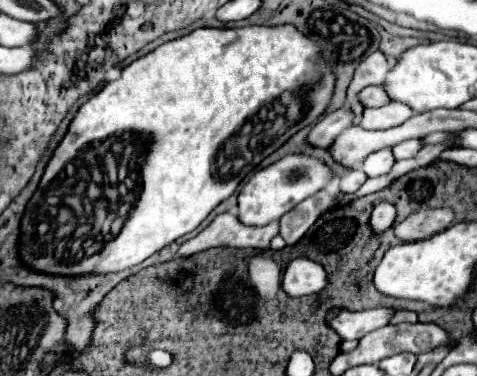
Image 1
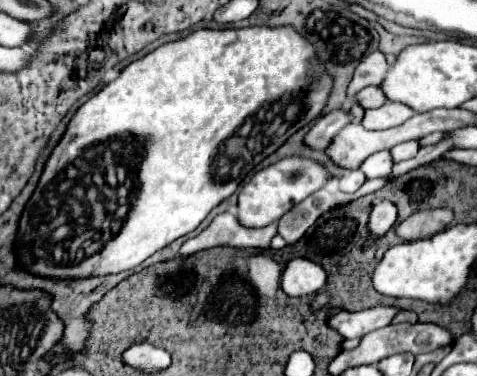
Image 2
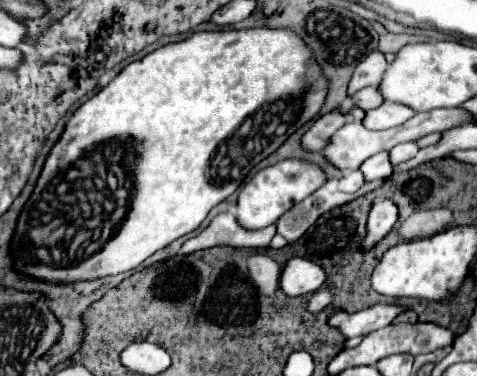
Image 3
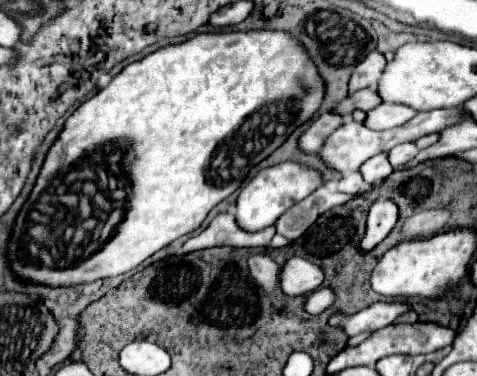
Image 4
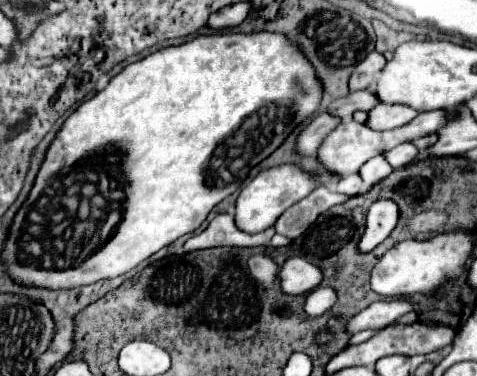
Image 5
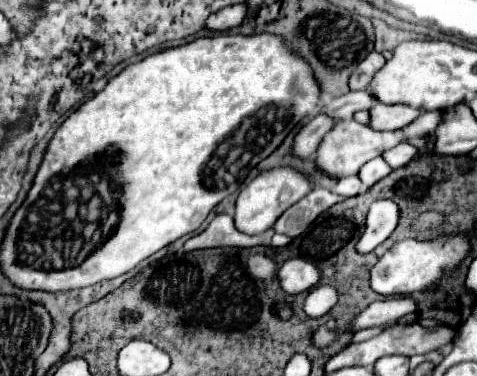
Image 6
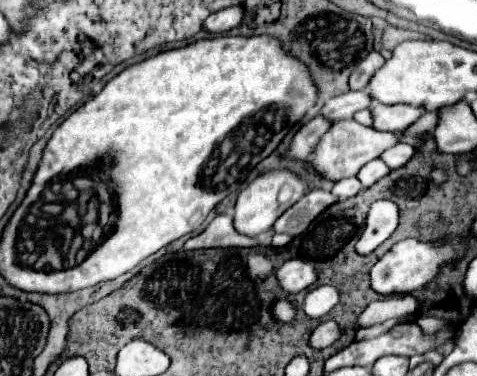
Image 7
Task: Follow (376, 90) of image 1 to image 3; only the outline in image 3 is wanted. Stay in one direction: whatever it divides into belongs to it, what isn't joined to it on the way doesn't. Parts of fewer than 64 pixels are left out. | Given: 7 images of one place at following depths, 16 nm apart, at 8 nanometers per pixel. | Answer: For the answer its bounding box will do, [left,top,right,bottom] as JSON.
[338,88,384,116]

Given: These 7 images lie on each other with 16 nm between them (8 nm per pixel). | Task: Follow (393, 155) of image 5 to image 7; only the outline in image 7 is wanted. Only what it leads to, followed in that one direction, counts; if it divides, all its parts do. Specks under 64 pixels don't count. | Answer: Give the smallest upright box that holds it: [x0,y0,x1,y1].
[380,144,414,170]

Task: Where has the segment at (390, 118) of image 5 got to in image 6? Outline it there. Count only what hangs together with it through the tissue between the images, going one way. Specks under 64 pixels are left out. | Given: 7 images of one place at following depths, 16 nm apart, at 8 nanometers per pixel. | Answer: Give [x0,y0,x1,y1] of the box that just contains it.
[370,103,422,130]

